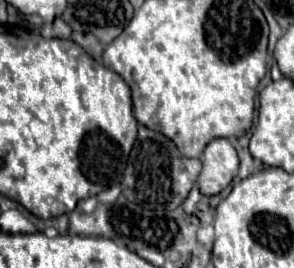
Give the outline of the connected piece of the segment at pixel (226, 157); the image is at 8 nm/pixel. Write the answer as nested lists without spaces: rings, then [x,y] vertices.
[[[215,138],[213,142],[209,142],[201,162],[203,162],[203,170],[197,182],[199,182],[201,194],[205,196],[223,192],[237,176],[237,170],[239,170],[237,152],[227,138]]]

